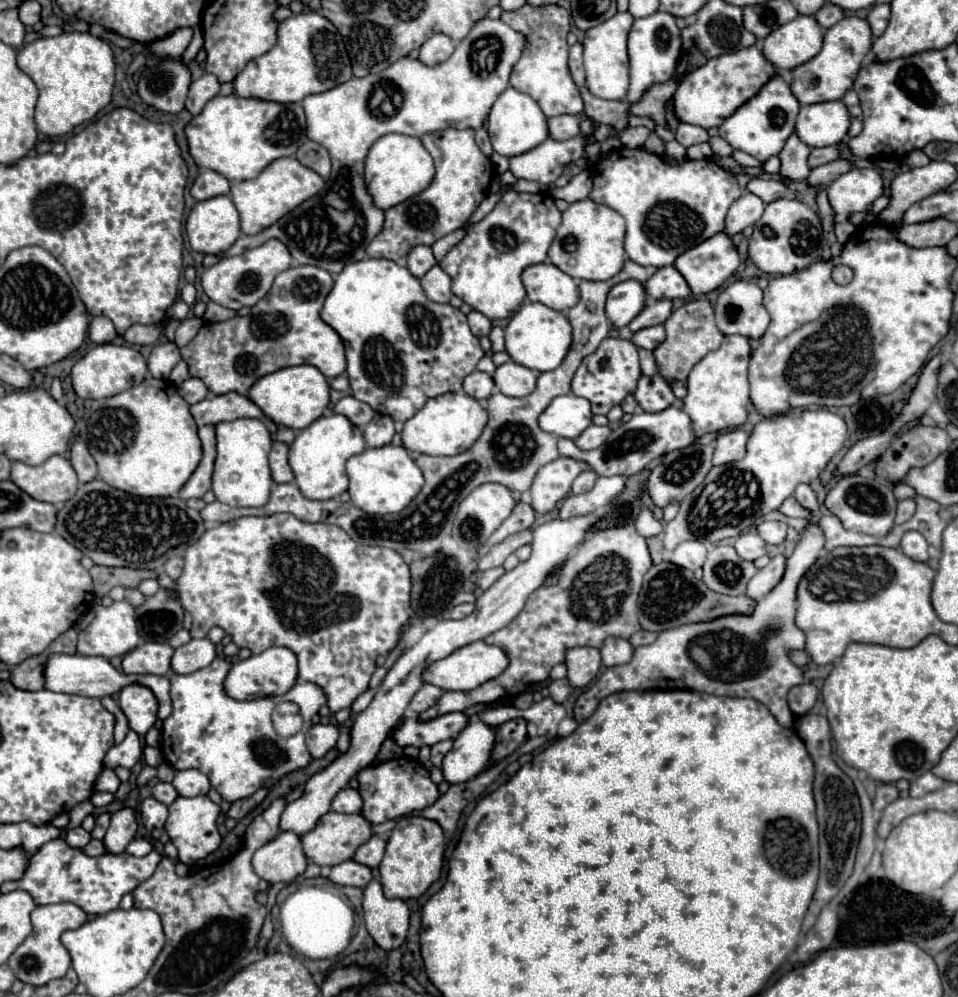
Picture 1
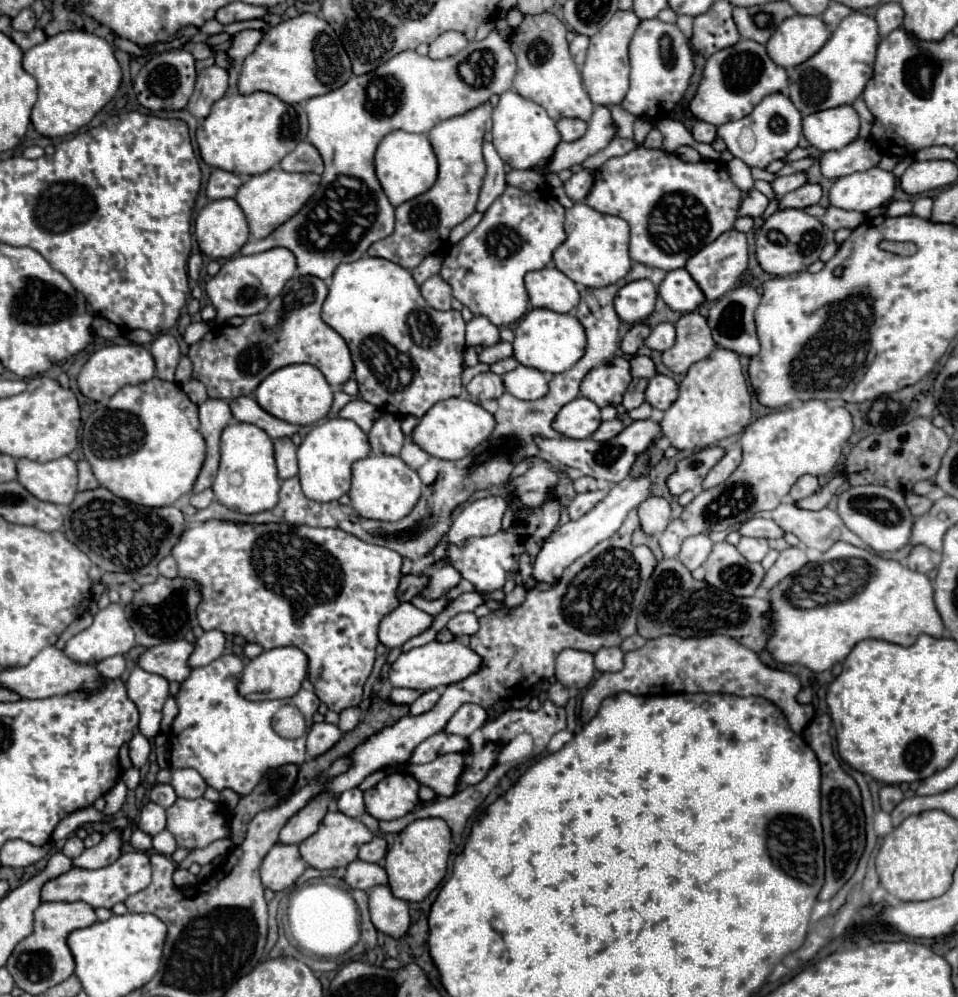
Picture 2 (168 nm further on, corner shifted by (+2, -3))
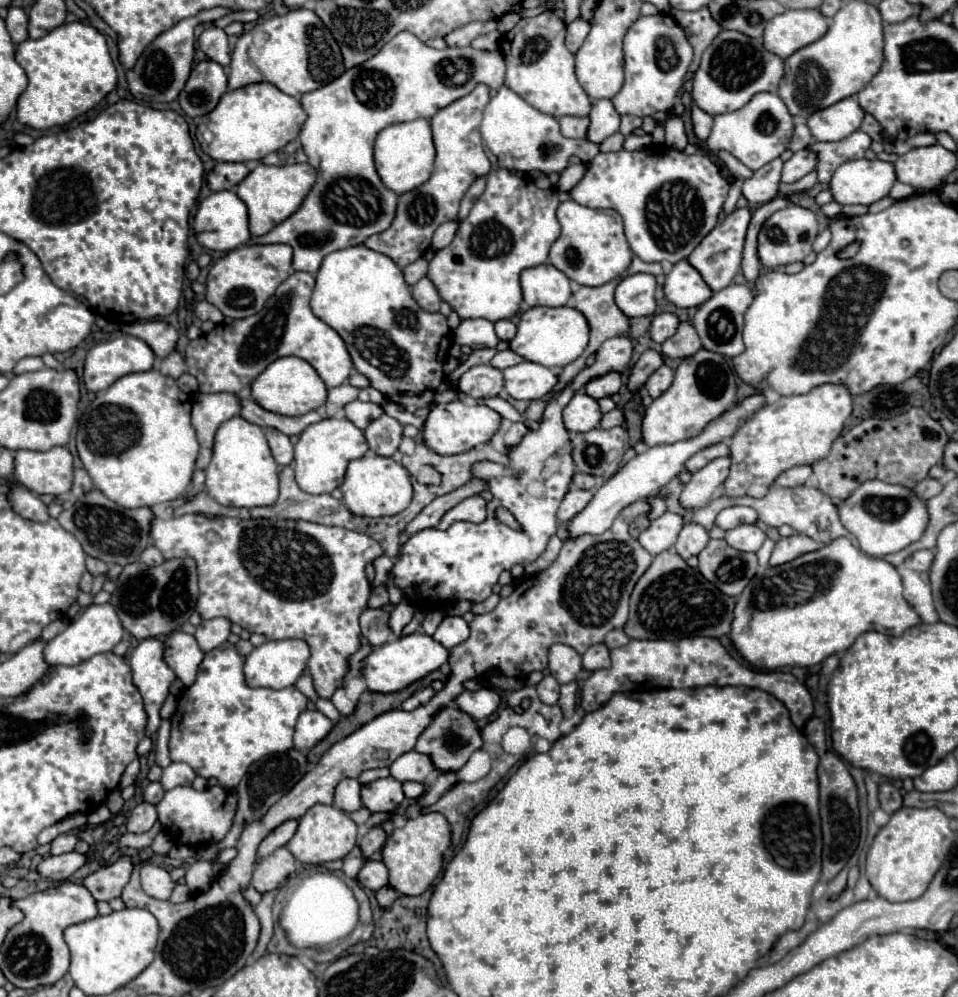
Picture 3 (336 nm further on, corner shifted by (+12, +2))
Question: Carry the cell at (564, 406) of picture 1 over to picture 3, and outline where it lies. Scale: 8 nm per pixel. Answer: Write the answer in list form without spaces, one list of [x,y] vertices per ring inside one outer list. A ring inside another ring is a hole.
[[[576,392],[564,408],[564,426],[570,432],[588,432],[600,424],[598,402],[584,392]]]

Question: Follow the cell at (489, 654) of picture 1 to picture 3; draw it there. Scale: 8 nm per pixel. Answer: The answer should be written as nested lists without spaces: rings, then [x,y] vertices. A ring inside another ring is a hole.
[[[414,632],[410,636],[386,642],[382,648],[374,648],[364,660],[362,676],[372,692],[396,692],[438,670],[442,664],[448,662],[448,654],[450,650],[440,646],[440,642],[436,642],[432,636],[424,632]]]

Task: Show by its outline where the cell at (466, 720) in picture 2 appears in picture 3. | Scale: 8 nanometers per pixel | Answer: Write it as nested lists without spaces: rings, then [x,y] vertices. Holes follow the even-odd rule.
[[[482,688],[478,692],[464,690],[454,702],[456,702],[458,710],[468,714],[474,722],[480,722],[480,720],[486,720],[498,708],[500,694],[496,690],[488,690],[488,688]]]

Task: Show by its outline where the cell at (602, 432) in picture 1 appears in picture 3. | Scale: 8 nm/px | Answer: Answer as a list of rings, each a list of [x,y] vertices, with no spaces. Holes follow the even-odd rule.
[[[618,408],[604,414],[602,420],[600,420],[600,428],[604,428],[604,430],[610,430],[614,426],[624,426],[624,416],[622,416],[622,412]]]

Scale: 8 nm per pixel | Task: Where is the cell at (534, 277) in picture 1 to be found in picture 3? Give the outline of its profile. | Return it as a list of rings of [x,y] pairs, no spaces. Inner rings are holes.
[[[552,264],[526,268],[520,274],[520,284],[528,306],[566,306],[572,296],[570,280]]]

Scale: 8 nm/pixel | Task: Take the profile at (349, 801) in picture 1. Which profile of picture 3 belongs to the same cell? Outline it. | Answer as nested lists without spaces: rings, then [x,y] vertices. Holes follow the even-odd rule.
[[[344,778],[338,782],[336,792],[334,792],[334,806],[344,810],[344,812],[356,812],[362,802],[360,802],[360,782],[352,778]]]

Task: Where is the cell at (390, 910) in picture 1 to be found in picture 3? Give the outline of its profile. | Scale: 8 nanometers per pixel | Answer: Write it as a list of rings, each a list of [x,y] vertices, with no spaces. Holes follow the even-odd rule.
[[[384,886],[380,890],[376,890],[376,902],[378,906],[392,906],[392,902],[396,900],[396,890],[390,886]]]

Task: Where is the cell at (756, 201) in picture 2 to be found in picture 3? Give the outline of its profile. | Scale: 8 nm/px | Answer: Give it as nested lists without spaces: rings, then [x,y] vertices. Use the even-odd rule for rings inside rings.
[[[776,158],[762,166],[760,170],[754,172],[752,178],[748,178],[742,186],[744,198],[752,206],[760,206],[776,198],[778,194],[778,184],[780,184],[780,170],[782,170],[782,160]]]

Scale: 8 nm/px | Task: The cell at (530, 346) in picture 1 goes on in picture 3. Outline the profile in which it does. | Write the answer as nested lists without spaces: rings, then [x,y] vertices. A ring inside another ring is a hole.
[[[536,306],[526,310],[520,316],[518,332],[510,340],[510,348],[520,354],[524,360],[542,364],[546,368],[562,368],[570,362],[574,362],[584,348],[588,346],[588,322],[582,312],[576,308],[560,306],[560,308],[548,308],[548,306]]]

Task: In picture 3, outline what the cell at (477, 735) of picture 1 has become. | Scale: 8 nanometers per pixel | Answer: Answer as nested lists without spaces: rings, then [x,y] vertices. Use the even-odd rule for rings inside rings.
[[[406,752],[390,766],[390,774],[400,782],[424,782],[426,776],[434,770],[430,756],[420,752]]]

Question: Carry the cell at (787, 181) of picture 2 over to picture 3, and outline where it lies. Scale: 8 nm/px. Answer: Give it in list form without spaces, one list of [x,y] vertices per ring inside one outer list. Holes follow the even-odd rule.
[[[798,150],[798,152],[794,152],[794,156],[790,160],[784,162],[782,182],[794,184],[800,178],[804,178],[808,172],[812,172],[814,168],[816,168],[816,156],[808,150]]]

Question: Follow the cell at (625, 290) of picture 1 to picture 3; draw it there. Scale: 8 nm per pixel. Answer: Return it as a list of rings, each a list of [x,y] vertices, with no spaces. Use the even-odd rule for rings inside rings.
[[[632,274],[624,278],[614,292],[616,306],[628,316],[652,316],[656,310],[654,302],[656,280],[652,274]]]

